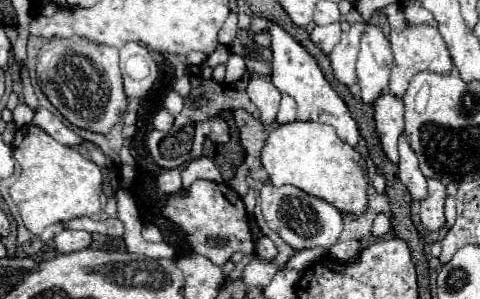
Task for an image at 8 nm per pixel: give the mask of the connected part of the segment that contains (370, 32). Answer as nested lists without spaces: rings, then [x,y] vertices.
[[[366,24],[356,62],[364,102],[374,102],[380,96],[380,92],[388,88],[392,60],[392,48],[382,28],[378,24]]]

